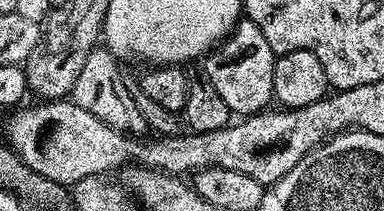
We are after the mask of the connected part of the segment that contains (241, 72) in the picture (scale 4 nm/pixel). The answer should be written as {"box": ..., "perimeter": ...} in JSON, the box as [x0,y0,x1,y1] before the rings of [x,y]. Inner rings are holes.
{"box":[202,18,277,118],"perimeter":[[[244,18],[203,57],[202,67],[210,82],[214,82],[214,90],[218,90],[222,102],[226,102],[229,113],[243,118],[263,112],[273,103],[274,66],[277,55],[274,50],[270,50],[270,42],[266,42],[262,30],[258,30],[258,26],[254,26],[252,20]]]}

